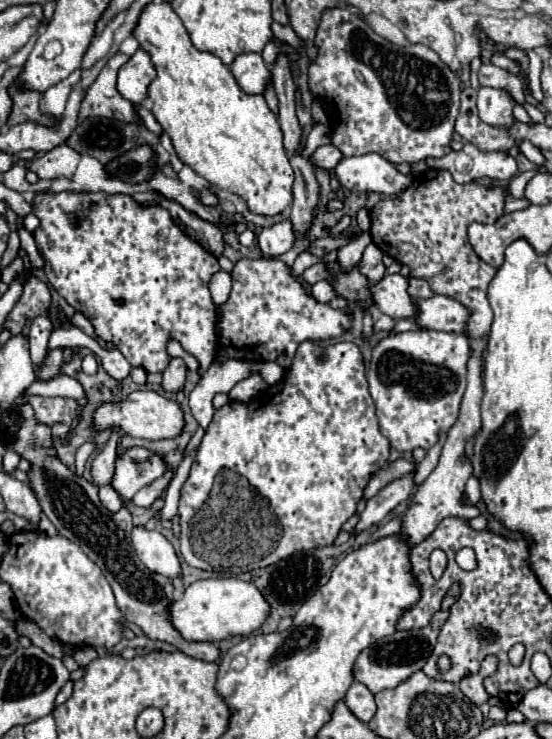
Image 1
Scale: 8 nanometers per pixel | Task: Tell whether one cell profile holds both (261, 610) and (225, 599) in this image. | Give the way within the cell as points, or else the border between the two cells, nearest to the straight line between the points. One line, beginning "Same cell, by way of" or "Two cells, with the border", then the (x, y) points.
Same cell, by way of (248, 612)

